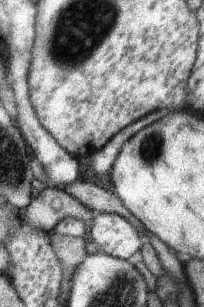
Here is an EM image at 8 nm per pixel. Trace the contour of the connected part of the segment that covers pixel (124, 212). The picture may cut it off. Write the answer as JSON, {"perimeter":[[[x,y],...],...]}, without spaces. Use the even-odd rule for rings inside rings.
{"perimeter":[[[77,179],[75,183],[69,183],[69,185],[59,187],[59,189],[75,197],[82,205],[87,205],[89,209],[97,211],[98,214],[109,212],[125,217],[125,219],[129,220],[129,223],[132,223],[137,228],[137,231],[143,237],[143,230],[145,229],[143,223],[127,209],[127,206],[121,201],[115,191],[107,191],[107,189],[99,187],[95,183],[82,179]]]}

